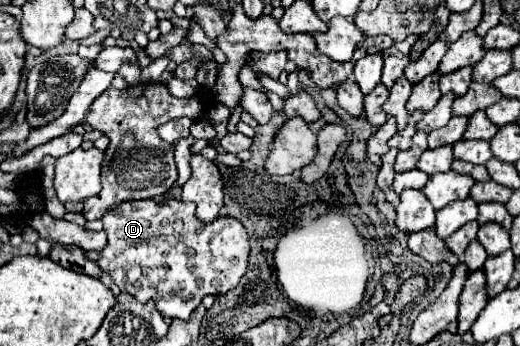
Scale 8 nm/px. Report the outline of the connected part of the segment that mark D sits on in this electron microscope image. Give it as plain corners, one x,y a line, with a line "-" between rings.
153,199
149,201
127,201
117,205
113,213
103,217
107,245
99,259
99,267
111,275
115,285
131,293
139,301
153,299
159,313
169,319
187,319
191,311
201,303
205,295
223,295
237,287
239,279
247,271
249,257
249,237
241,221
235,217
217,217
211,223
203,223
195,215
197,205
171,199
167,205
157,205

